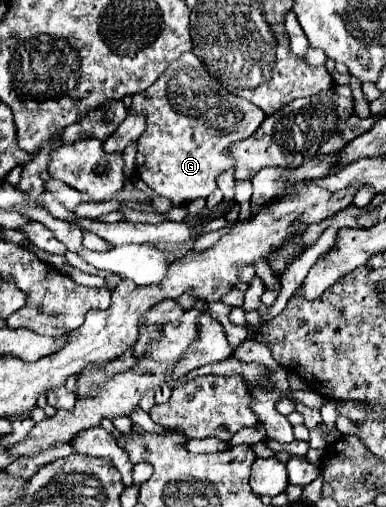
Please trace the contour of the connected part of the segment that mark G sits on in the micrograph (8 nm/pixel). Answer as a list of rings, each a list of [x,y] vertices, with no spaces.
[[[186,52],[174,60],[174,64],[170,64],[170,68],[166,68],[166,72],[150,88],[146,88],[146,92],[134,94],[132,100],[130,110],[144,112],[148,116],[148,126],[138,140],[136,172],[158,196],[170,200],[172,206],[188,206],[192,200],[200,196],[206,198],[210,192],[214,192],[216,178],[234,166],[234,160],[226,154],[226,148],[236,140],[250,138],[266,118],[258,106],[240,96],[224,92],[192,52]]]

